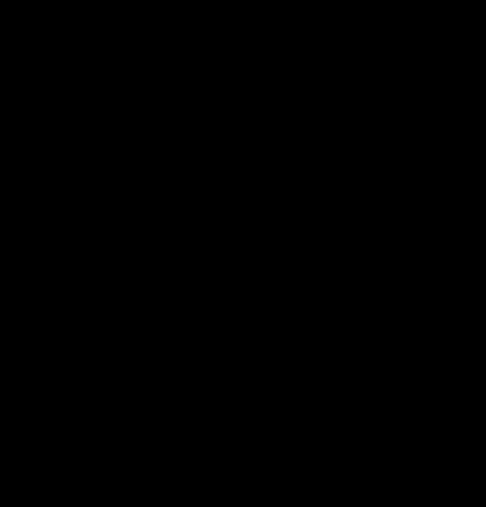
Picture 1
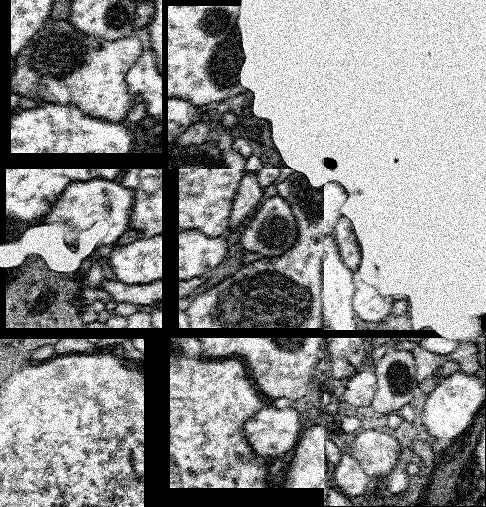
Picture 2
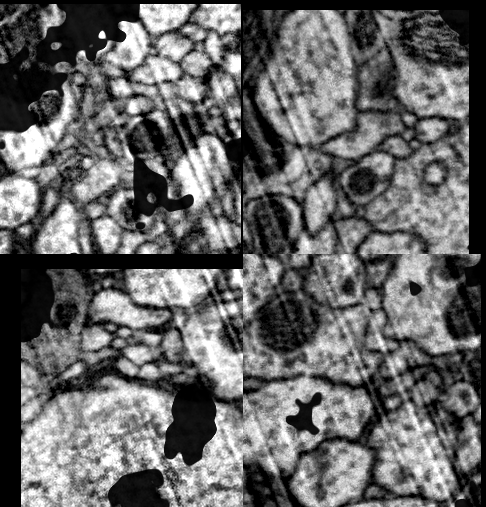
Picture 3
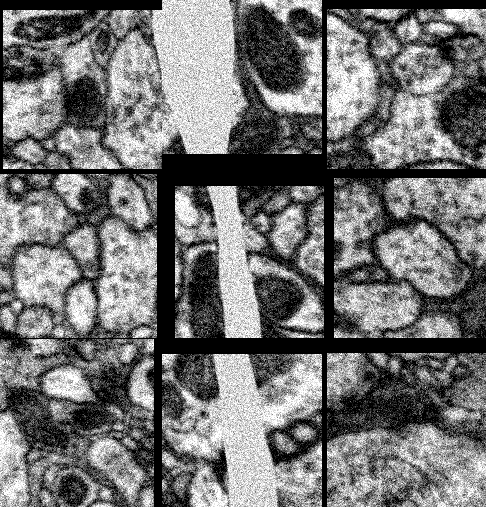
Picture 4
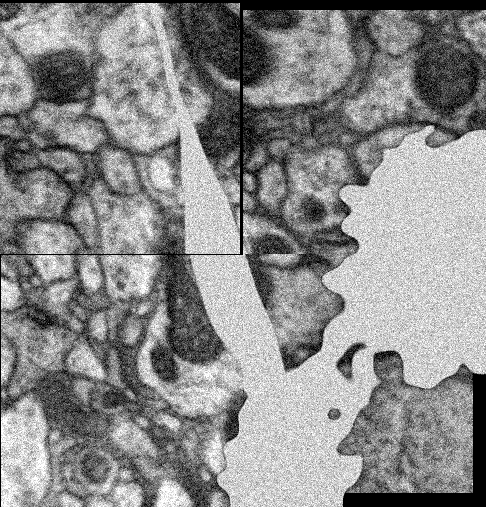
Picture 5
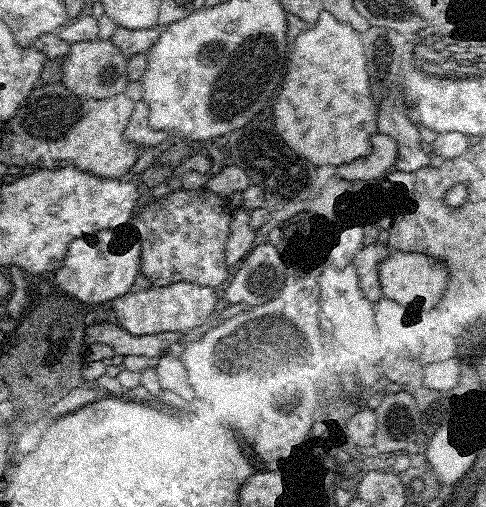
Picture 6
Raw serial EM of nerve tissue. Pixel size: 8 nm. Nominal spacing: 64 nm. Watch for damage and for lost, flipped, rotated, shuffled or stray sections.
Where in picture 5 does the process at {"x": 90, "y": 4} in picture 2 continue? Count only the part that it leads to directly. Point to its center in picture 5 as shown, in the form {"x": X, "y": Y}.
{"x": 390, "y": 29}

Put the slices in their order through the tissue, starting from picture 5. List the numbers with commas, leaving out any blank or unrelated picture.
5, 4, 3, 6, 2

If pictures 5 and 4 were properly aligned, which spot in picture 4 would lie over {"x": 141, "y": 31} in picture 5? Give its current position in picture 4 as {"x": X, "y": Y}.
{"x": 133, "y": 65}

